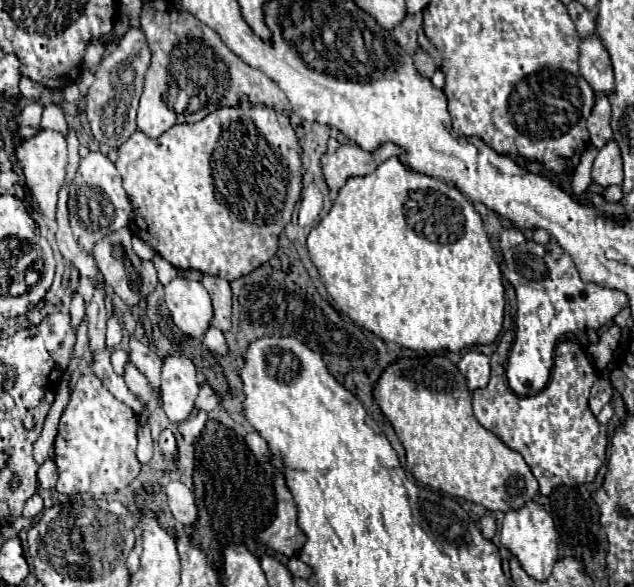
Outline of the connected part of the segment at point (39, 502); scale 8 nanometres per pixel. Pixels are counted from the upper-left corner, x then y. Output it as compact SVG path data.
M33 494L33 496L27 500L25 508L23 508L23 518L33 520L33 518L37 518L37 516L41 514L41 510L43 510L43 498L41 498L39 494Z

